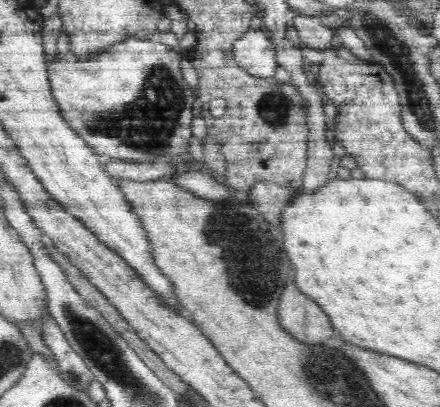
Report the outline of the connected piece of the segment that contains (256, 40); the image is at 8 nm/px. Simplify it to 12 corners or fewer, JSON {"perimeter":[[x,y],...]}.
{"perimeter":[[264,29],[233,43],[236,63],[257,77],[274,77],[279,63]]}

